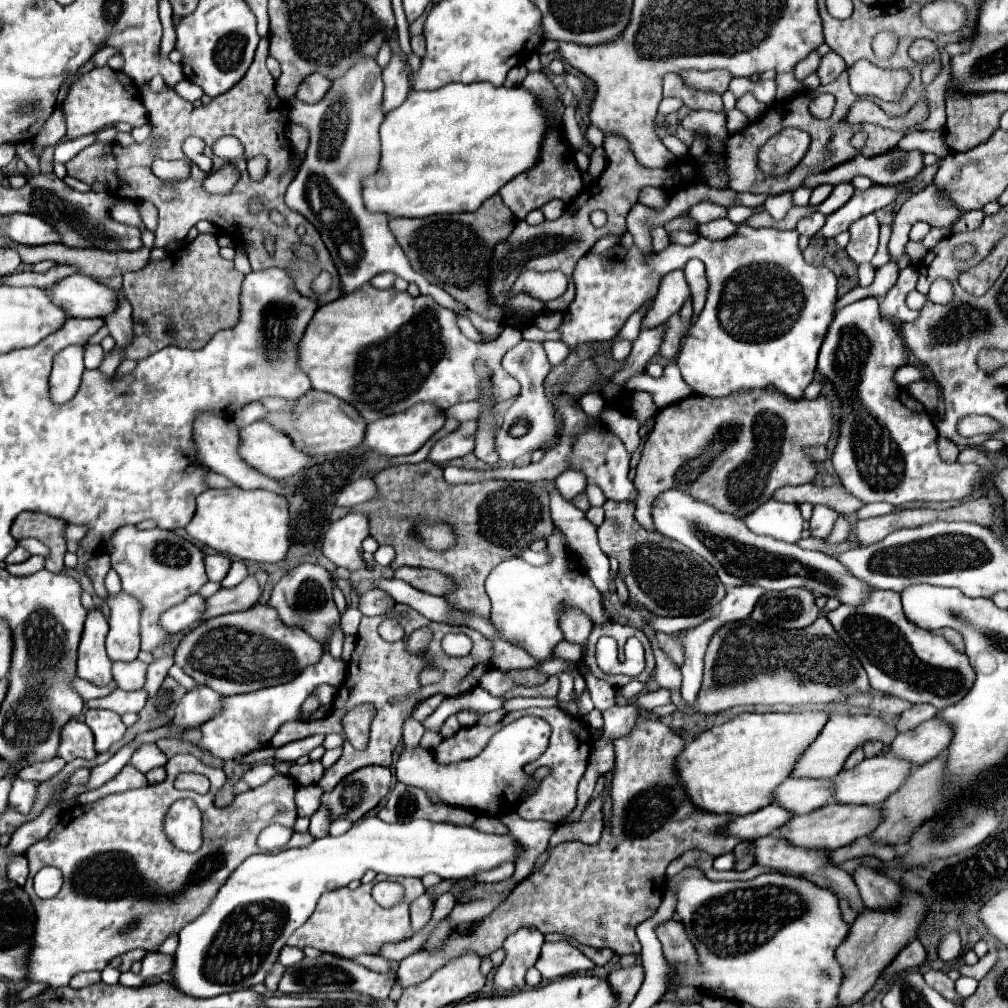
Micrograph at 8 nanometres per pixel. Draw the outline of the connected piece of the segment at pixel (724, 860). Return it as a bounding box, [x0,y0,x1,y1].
[713,852,735,871]

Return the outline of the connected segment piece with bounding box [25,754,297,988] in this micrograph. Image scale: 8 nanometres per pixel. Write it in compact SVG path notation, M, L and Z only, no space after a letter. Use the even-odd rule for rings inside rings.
M179 754L167 762L167 778L161 784L149 784L147 788L127 790L123 794L109 794L93 804L73 806L69 808L69 812L65 810L61 814L55 828L25 852L29 860L29 872L31 872L25 884L25 892L29 894L37 912L37 930L33 936L31 964L29 964L31 982L45 982L53 988L59 988L59 986L67 986L69 980L79 972L89 972L89 970L101 972L113 958L133 948L155 952L169 934L177 934L191 920L195 920L195 916L207 910L207 904L211 904L215 892L219 892L219 888L227 882L231 872L235 872L235 868L247 856L261 852L255 840L265 826L273 822L279 822L289 828L295 826L295 818L297 818L297 808L293 800L295 782L289 776L279 774L255 790L237 794L231 806L215 808L213 798L226 780L222 768L203 764L195 756ZM181 772L205 775L211 784L209 792L201 796L195 792L177 790L173 786L173 780ZM181 798L195 800L195 804L203 814L203 846L193 854L181 852L175 846L171 846L163 832L163 816L167 808ZM45 866L59 868L65 878L61 892L51 900L41 900L33 892L33 876L37 874L37 870Z

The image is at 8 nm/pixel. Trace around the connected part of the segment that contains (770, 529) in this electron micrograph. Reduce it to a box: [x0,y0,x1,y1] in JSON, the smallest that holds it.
[745,500,803,542]

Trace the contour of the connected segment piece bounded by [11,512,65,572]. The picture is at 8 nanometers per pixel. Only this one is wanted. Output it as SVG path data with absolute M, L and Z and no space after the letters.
M21 512L13 526L11 534L13 538L37 538L45 546L51 548L51 556L45 562L45 568L51 572L63 570L63 556L65 556L65 538L63 538L65 522L47 514L35 514L35 512Z

